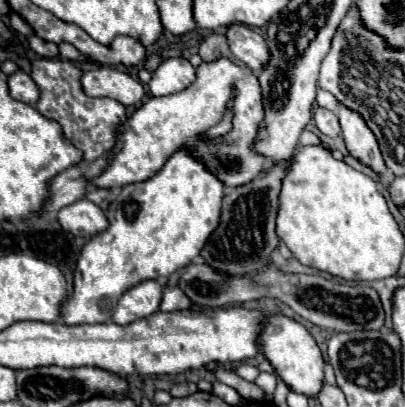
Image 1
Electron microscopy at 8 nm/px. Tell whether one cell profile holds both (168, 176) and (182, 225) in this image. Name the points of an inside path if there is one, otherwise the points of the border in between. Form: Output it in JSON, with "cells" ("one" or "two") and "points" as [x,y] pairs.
{"cells":"one","points":[[178,219]]}

